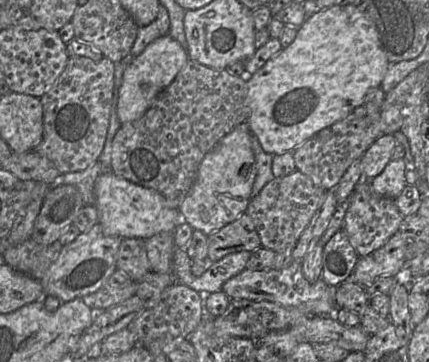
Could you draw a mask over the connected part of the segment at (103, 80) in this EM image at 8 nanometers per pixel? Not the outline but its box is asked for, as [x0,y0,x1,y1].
[34,56,114,173]

